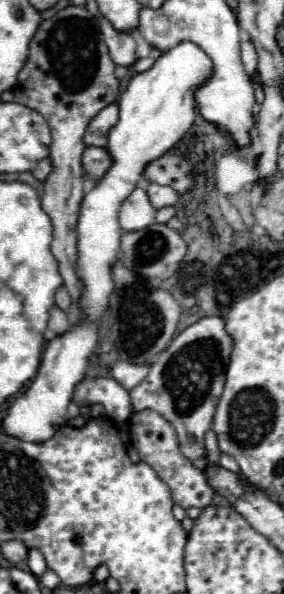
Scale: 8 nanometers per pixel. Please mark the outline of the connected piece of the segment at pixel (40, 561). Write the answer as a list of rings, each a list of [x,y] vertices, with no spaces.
[[[37,548],[29,550],[29,568],[31,568],[31,572],[35,576],[41,576],[43,570],[45,570],[45,558],[43,558],[43,554]]]

